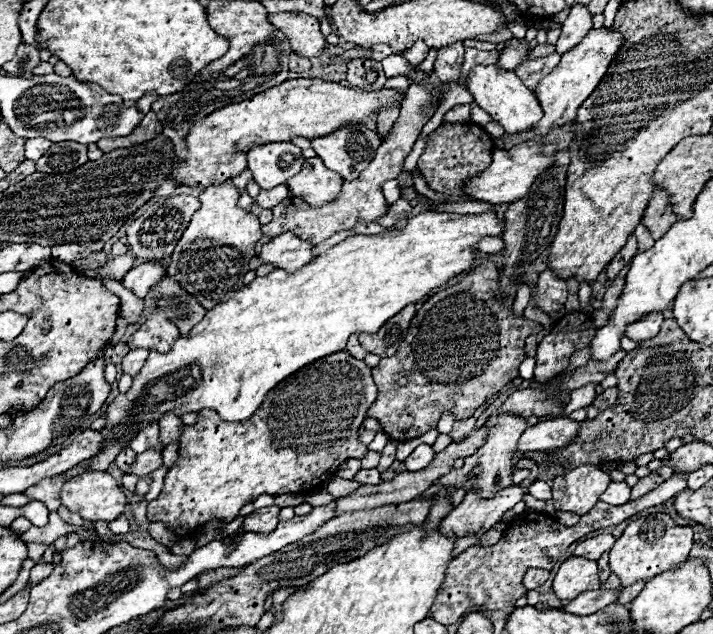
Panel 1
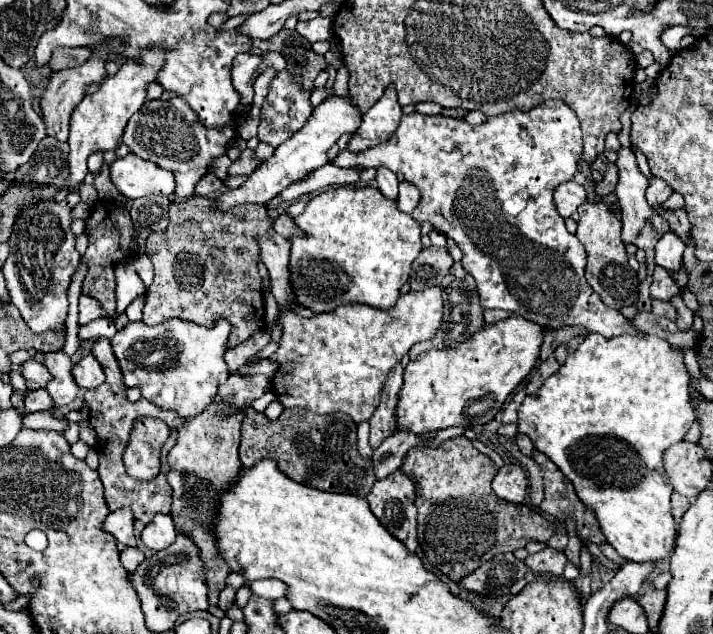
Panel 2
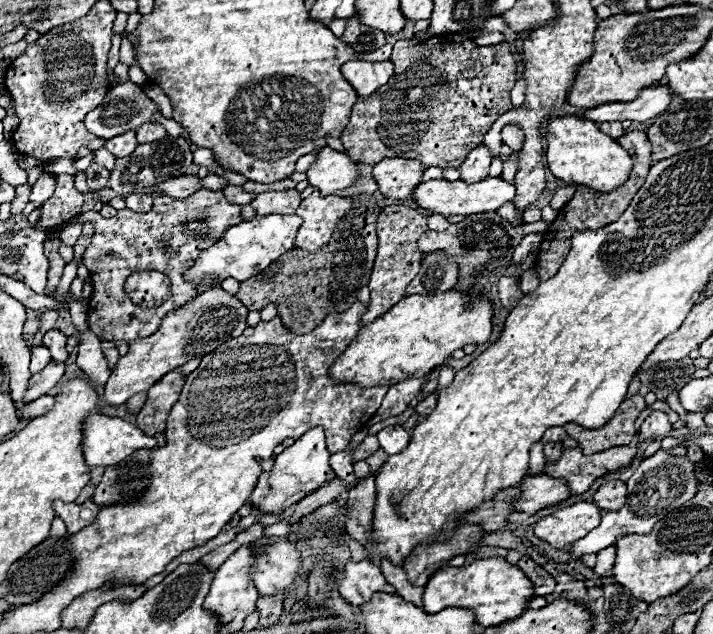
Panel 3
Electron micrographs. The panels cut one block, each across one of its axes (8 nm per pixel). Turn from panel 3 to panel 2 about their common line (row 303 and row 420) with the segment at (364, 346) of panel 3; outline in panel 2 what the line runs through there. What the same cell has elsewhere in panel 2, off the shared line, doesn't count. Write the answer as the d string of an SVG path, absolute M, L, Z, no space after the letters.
M510 314L506 320L486 324L456 348L428 350L404 370L404 386L396 408L398 428L424 434L448 426L476 426L490 422L508 394L530 374L540 358L544 328Z

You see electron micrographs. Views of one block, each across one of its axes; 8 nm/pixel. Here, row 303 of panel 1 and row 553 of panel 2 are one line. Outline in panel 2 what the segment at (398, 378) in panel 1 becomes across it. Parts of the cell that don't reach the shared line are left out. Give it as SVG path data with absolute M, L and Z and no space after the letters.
M466 436L452 438L442 442L438 448L428 448L426 444L418 444L408 450L404 462L400 466L416 484L416 506L418 506L418 542L424 550L424 556L430 564L440 568L448 578L460 582L464 576L472 574L480 564L492 560L492 552L514 552L524 548L526 542L538 540L546 542L556 526L540 512L526 504L504 502L492 490L492 478L497 474L496 464L482 452L478 452Z

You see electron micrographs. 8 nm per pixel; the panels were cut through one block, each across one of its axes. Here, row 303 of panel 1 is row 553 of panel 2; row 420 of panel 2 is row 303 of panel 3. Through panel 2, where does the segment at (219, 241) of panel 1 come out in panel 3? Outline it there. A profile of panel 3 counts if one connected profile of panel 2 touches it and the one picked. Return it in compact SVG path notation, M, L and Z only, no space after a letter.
M212 286L198 294L194 300L180 306L178 310L168 312L162 318L160 328L152 336L130 342L128 354L118 360L110 380L106 382L106 402L112 406L122 406L134 394L150 390L164 374L172 372L174 368L194 358L202 358L202 354L210 354L212 350L216 350L216 346L228 342L228 338L240 336L246 328L246 316L246 306L238 302L232 294L224 292L220 286Z

